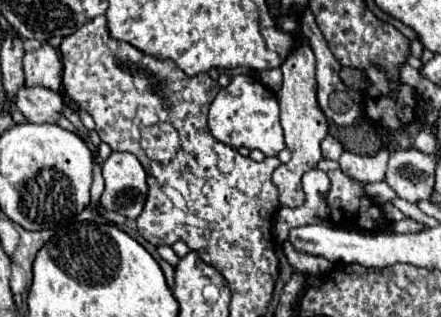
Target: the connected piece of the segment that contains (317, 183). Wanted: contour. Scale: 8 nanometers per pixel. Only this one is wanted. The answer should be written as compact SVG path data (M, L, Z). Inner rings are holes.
M311 169L303 175L303 191L307 195L305 203L301 207L289 209L281 207L273 231L285 233L293 227L305 227L305 225L319 225L329 219L329 207L327 207L327 191L331 187L331 181L325 171Z

